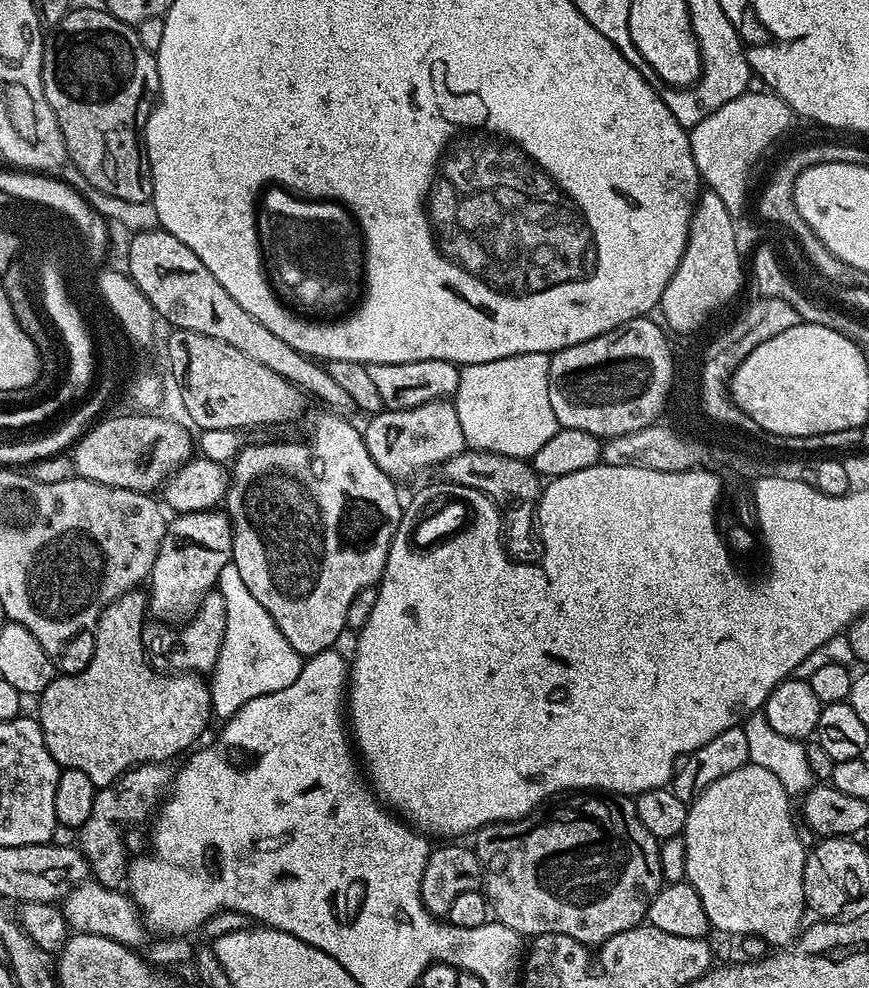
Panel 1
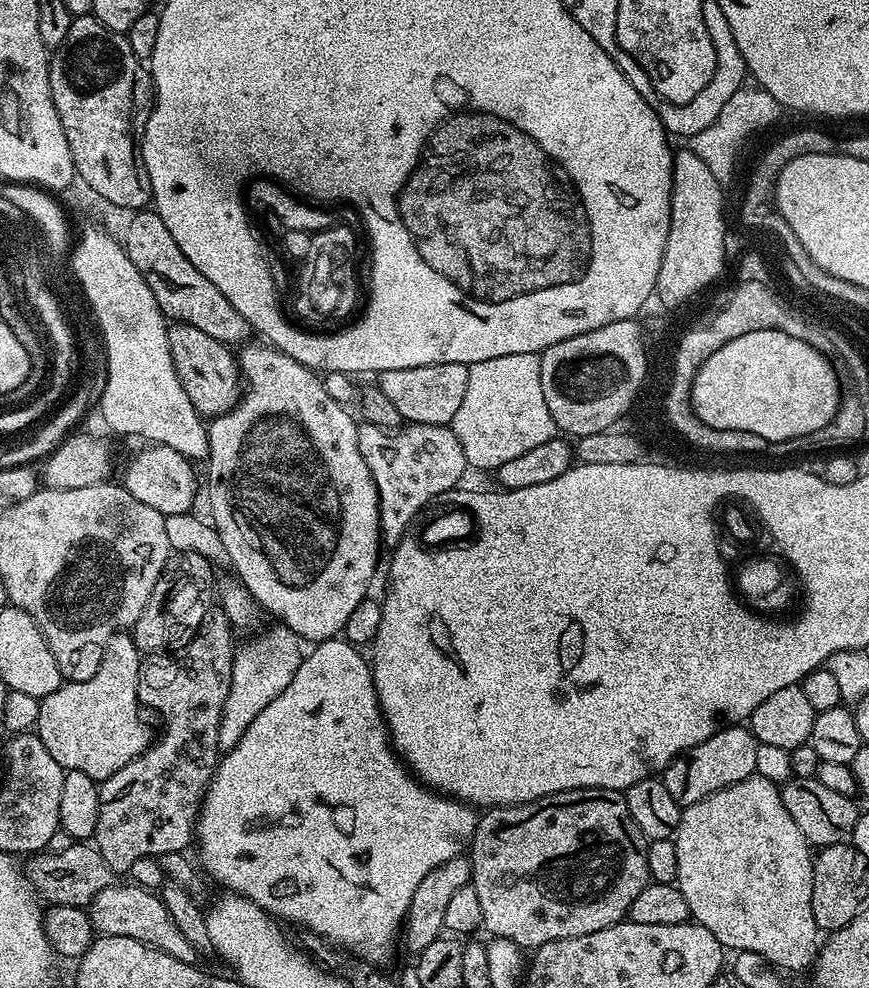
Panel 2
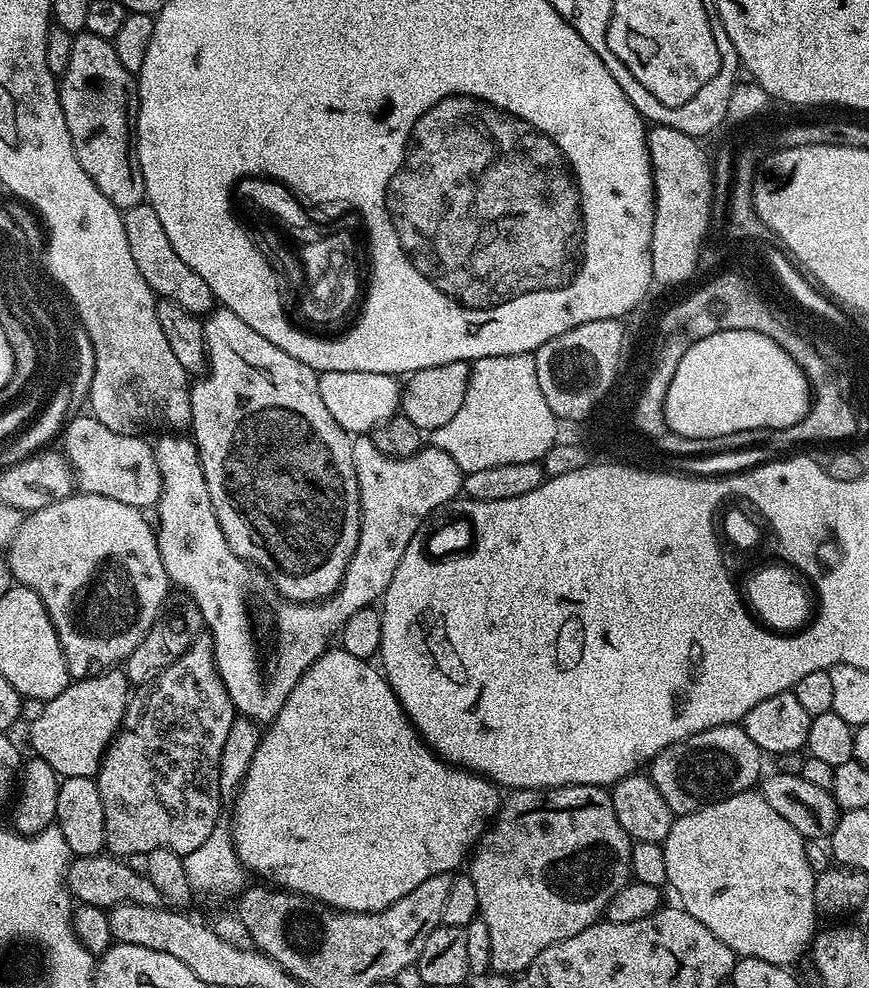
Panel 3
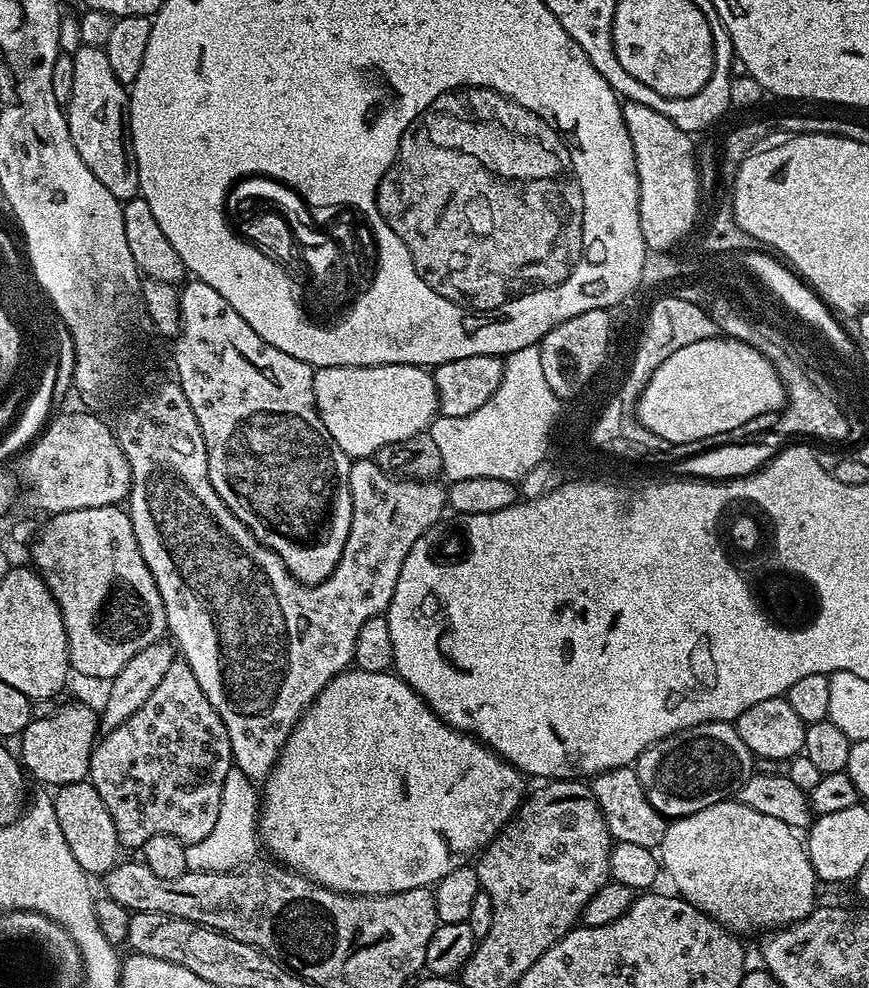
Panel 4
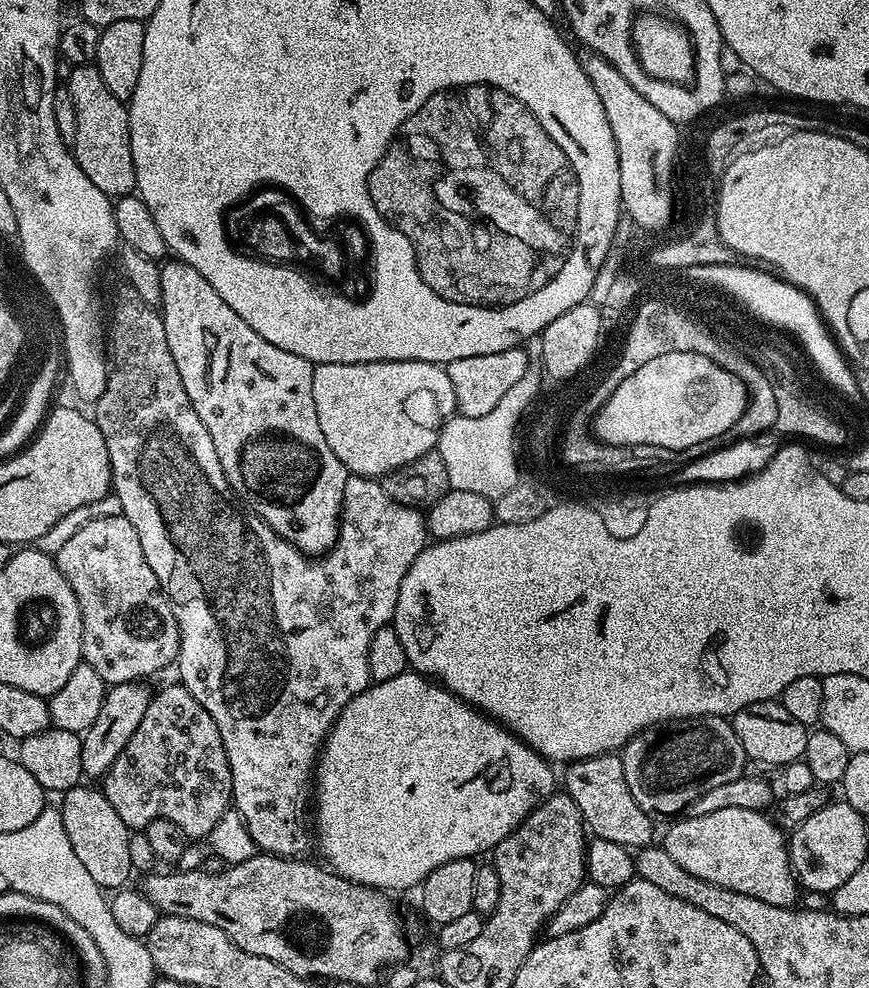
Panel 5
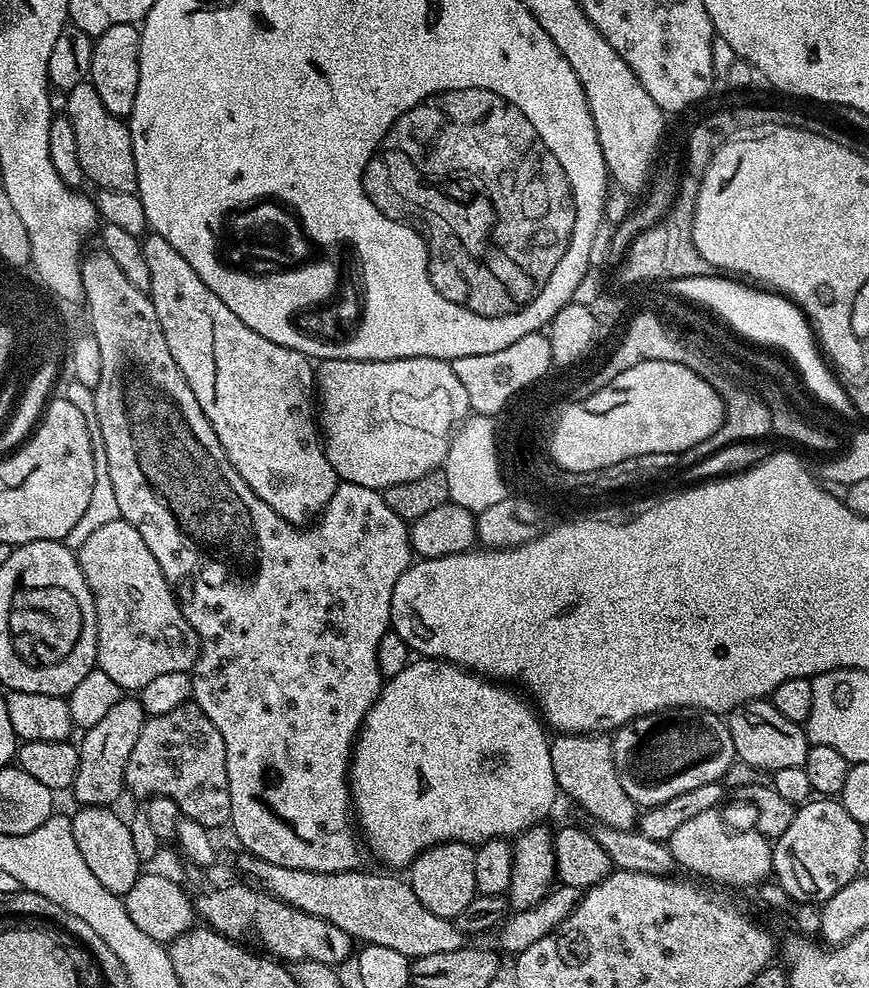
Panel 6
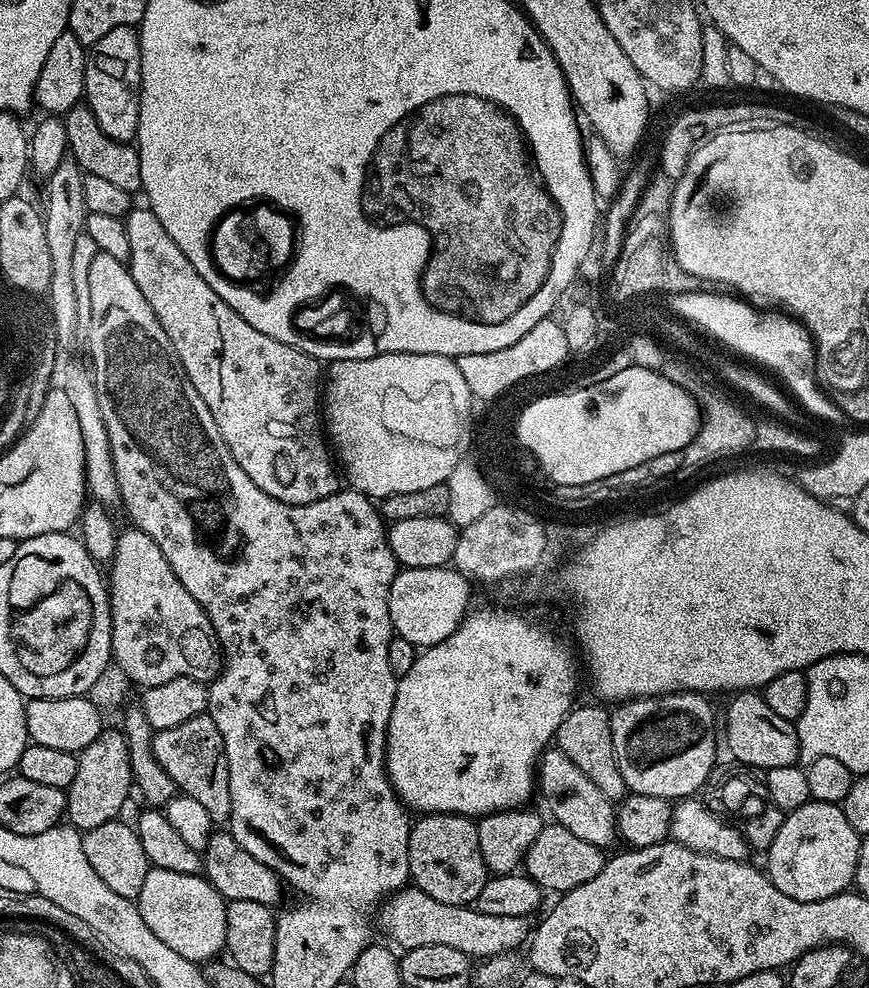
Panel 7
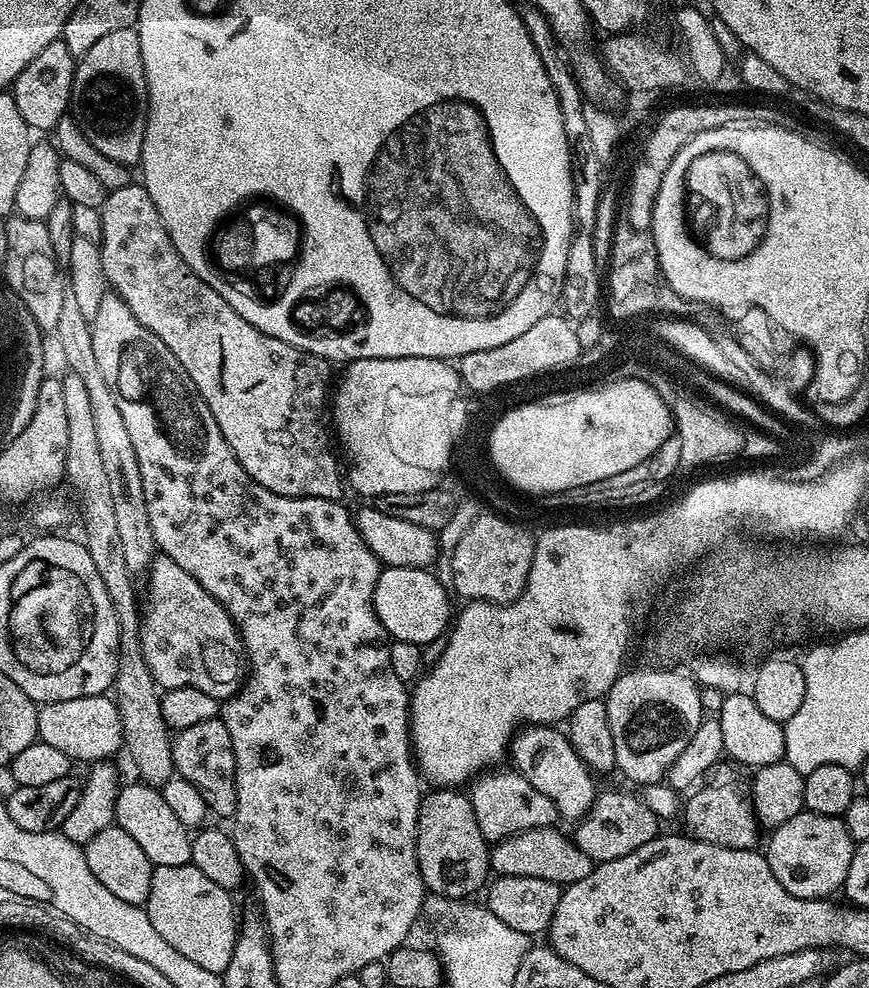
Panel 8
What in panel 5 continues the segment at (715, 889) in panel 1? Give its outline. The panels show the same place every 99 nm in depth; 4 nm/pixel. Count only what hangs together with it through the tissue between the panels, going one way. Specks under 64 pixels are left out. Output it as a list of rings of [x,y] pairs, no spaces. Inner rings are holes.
[[[735,808],[734,810],[714,810],[714,814],[702,814],[701,816],[690,816],[685,815],[684,820],[677,819],[675,822],[677,824],[672,824],[668,828],[668,833],[665,834],[664,840],[662,840],[662,847],[666,850],[666,854],[670,854],[670,858],[674,858],[674,862],[678,862],[678,866],[682,866],[682,870],[686,870],[686,874],[694,874],[694,878],[702,878],[706,882],[714,882],[714,886],[722,886],[726,890],[734,890],[738,894],[750,894],[754,898],[758,898],[762,902],[770,902],[770,906],[782,906],[783,908],[793,907],[797,902],[796,900],[796,892],[798,893],[798,885],[796,882],[796,876],[792,872],[792,863],[790,862],[790,858],[788,857],[788,840],[786,839],[785,833],[782,831],[779,824],[776,823],[775,819],[769,818],[767,820],[767,815],[764,812],[755,812],[754,810],[738,810]]]

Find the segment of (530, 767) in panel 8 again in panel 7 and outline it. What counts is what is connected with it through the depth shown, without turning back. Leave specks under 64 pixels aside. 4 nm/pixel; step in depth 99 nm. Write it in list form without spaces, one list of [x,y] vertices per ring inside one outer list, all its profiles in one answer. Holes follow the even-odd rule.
[[[552,746],[540,756],[538,764],[538,792],[544,795],[544,804],[548,807],[547,815],[555,823],[566,826],[570,834],[583,838],[590,842],[590,846],[598,846],[605,850],[611,849],[612,843],[617,843],[618,833],[616,830],[616,817],[614,815],[614,804],[562,754],[559,748]]]

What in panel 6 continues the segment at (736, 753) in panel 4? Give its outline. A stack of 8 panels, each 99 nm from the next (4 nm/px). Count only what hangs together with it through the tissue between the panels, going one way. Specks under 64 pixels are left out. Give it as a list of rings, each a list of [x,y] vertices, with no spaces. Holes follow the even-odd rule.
[[[667,708],[665,712],[639,716],[615,729],[611,742],[622,790],[626,790],[641,809],[670,802],[670,798],[686,794],[686,790],[695,790],[697,786],[723,781],[728,768],[736,760],[734,738],[730,738],[727,719],[714,712],[705,712],[703,708]]]

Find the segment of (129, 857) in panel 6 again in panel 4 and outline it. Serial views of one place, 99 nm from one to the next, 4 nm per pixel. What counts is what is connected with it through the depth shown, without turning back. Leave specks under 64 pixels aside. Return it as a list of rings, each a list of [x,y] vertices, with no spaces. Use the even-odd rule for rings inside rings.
[[[87,779],[59,785],[55,789],[52,805],[54,814],[58,814],[58,826],[62,826],[62,838],[66,838],[66,846],[70,846],[70,854],[74,854],[78,866],[82,866],[89,877],[103,877],[104,873],[116,867],[122,853],[118,830],[114,830],[114,818],[110,818],[106,802],[102,802],[98,790],[94,790]]]

